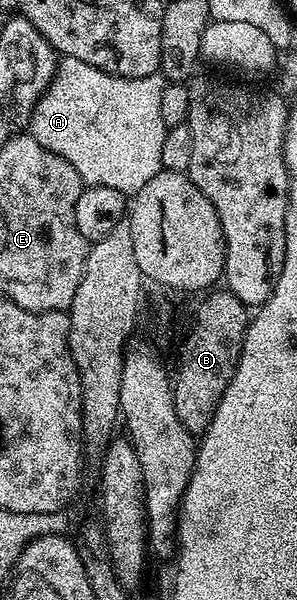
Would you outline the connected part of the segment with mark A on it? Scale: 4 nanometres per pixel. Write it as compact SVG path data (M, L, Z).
M61 57L51 83L33 109L28 132L36 141L43 143L47 151L67 159L86 186L115 187L115 191L120 193L135 194L139 187L143 187L143 183L155 179L155 175L162 172L163 139L167 126L163 119L161 100L166 84L160 72L143 79L127 79L99 71L99 67L83 63L83 59Z

